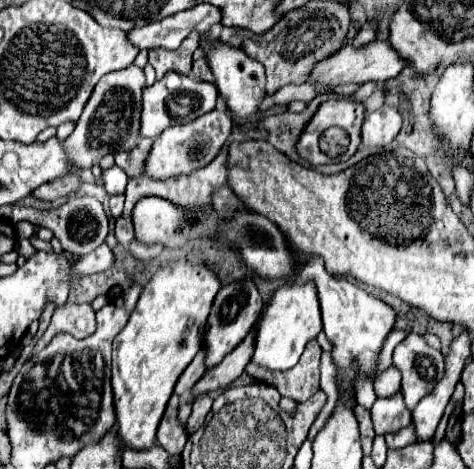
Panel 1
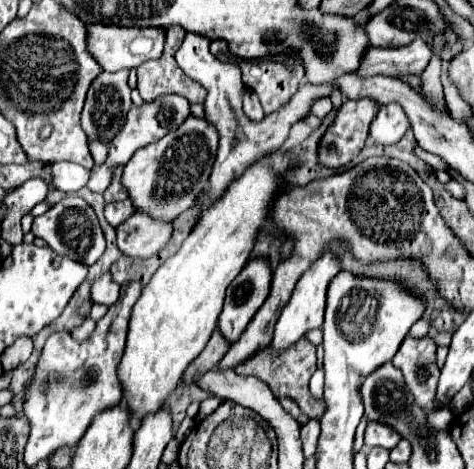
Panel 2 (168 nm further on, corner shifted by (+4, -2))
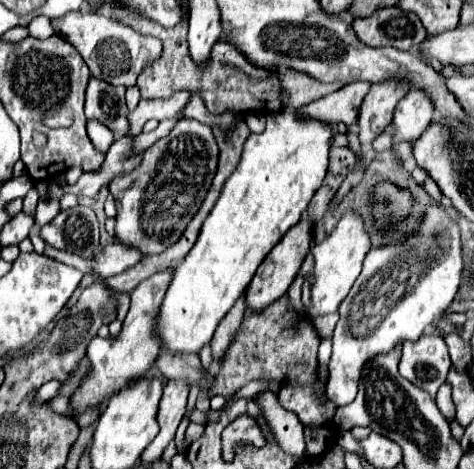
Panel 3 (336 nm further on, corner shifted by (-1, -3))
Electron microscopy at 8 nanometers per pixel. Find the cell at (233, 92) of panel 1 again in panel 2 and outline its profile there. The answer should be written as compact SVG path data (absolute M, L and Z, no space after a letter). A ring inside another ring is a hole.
M245 90L245 94L243 94L243 112L245 112L245 116L247 116L249 120L253 120L253 122L263 120L263 116L265 116L257 94L251 92L251 90Z

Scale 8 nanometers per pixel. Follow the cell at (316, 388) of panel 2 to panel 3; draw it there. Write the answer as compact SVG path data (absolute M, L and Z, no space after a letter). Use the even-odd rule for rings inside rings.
M322 339L322 343L320 343L318 349L318 361L320 361L320 369L328 369L328 361L330 361L330 351L332 351L332 347L330 347L330 341Z

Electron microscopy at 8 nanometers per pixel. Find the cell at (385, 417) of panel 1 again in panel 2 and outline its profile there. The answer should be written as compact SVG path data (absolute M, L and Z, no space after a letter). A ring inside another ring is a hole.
M369 422L367 424L367 430L365 430L365 444L369 448L375 448L375 446L381 446L385 450L393 450L399 442L399 434L385 426L385 424L379 424L379 422Z

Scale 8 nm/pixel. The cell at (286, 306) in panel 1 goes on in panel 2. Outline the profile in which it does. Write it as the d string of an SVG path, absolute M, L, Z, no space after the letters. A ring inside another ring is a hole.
M323 252L313 264L311 268L299 278L291 300L287 302L287 306L283 308L277 324L275 324L275 336L271 340L271 348L281 352L285 348L289 348L291 344L295 344L299 338L303 338L307 334L307 330L311 328L321 328L323 324L323 314L325 314L325 298L327 298L327 286L331 284L331 278L335 278L335 274L339 274L341 270L341 260L337 258L337 254L333 252Z

